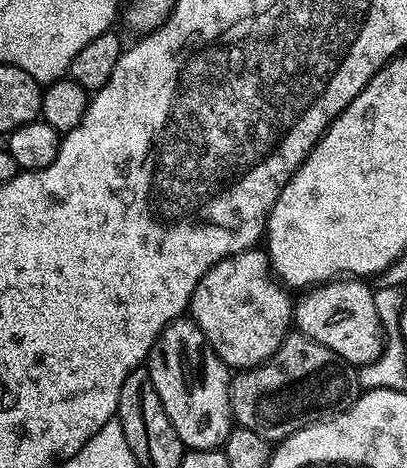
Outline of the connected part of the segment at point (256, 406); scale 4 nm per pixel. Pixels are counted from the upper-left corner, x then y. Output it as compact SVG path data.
M294 330L287 334L284 342L263 364L233 373L230 382L230 410L237 427L256 430L260 438L277 442L304 426L315 424L317 420L329 420L338 412L351 408L360 395L358 373L359 369L340 358L340 354Z

